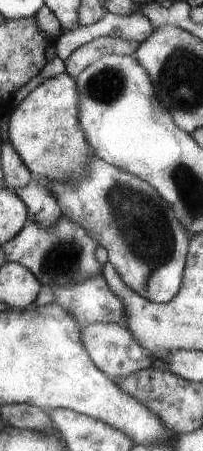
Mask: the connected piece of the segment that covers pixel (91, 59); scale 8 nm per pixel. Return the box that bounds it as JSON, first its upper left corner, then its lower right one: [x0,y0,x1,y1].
[64,36,139,79]

